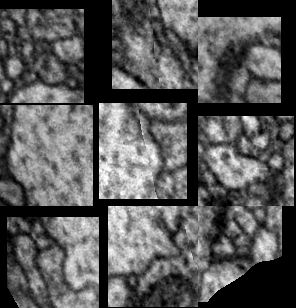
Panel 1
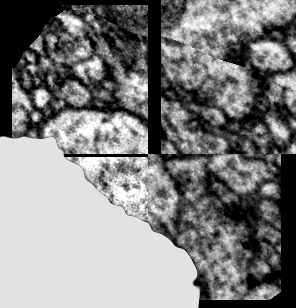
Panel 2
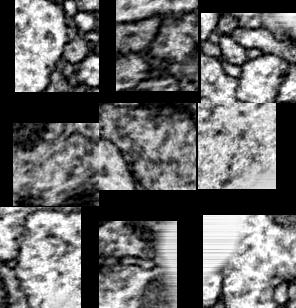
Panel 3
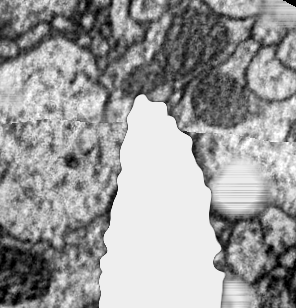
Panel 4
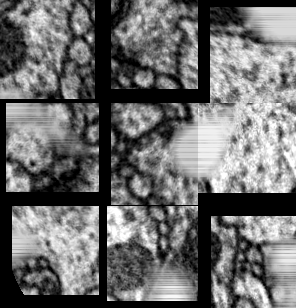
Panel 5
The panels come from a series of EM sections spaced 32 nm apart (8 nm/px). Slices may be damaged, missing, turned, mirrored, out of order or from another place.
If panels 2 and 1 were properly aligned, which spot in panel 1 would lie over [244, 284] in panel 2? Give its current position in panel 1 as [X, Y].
[207, 260]

